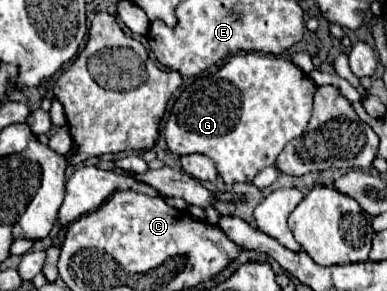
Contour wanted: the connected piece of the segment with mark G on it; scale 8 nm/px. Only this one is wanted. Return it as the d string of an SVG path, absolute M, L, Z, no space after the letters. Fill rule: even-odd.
M255 52L235 54L215 74L199 76L191 86L181 92L165 124L167 146L173 154L179 156L193 152L209 156L227 184L251 182L259 170L275 164L275 158L289 140L305 132L313 110L315 90L317 86L313 84L313 80L287 58L267 54L261 56Z

